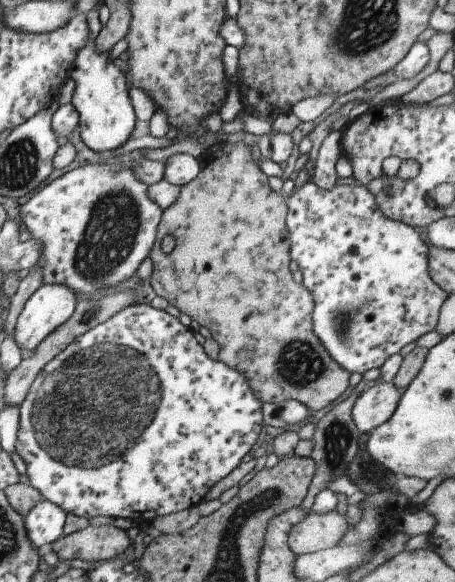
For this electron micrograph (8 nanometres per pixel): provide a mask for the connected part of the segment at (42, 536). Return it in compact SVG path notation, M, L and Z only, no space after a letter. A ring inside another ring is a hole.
M41 499L22 519L31 546L47 550L62 535L67 514L52 502Z

